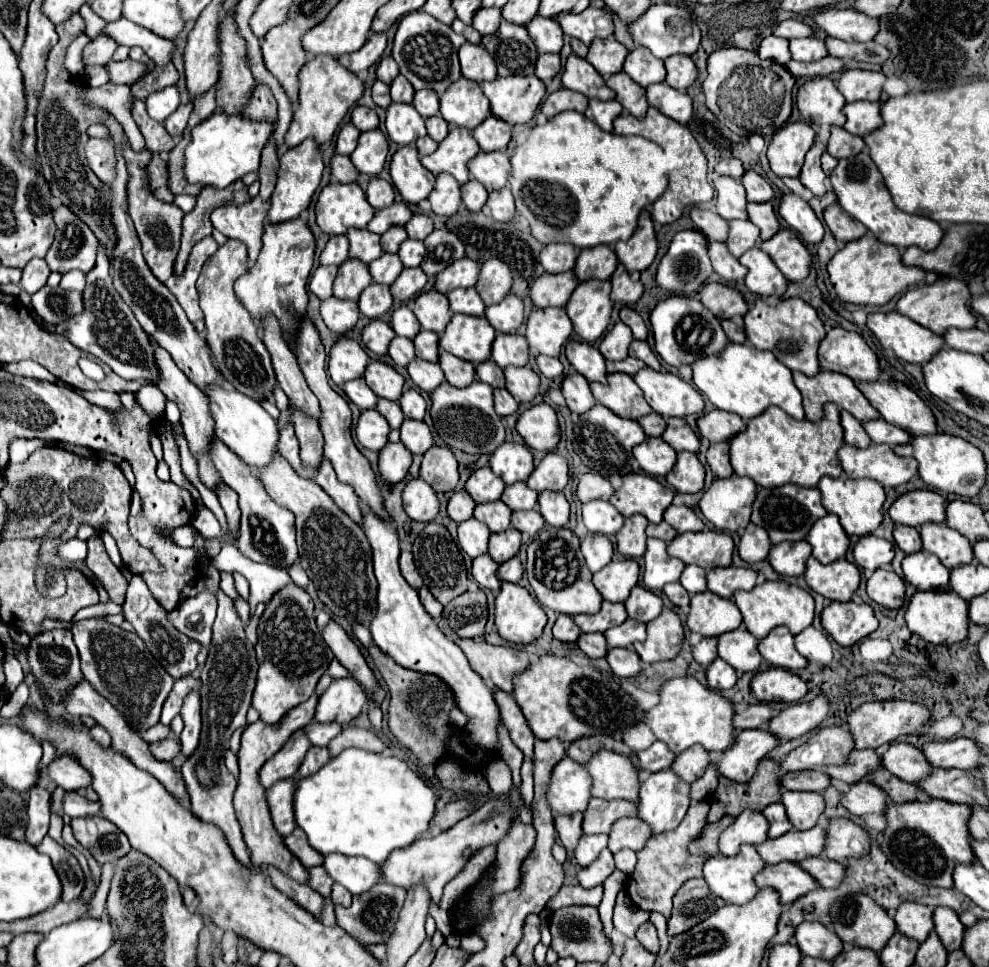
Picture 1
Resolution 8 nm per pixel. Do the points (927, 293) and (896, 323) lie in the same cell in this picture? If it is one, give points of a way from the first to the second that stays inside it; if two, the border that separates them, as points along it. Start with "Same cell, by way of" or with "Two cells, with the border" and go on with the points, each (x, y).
Two cells, with the border (896, 311), (904, 316), (908, 316), (908, 318), (917, 322), (920, 326), (928, 328), (934, 334), (943, 336)

